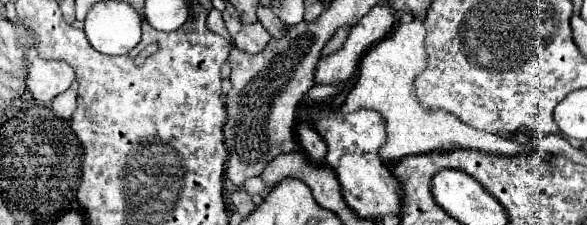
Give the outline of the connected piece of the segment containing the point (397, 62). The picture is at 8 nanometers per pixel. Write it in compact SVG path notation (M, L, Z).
M416 20L412 24L398 24L386 38L378 44L370 46L370 50L360 60L358 80L348 92L340 112L350 114L362 108L376 110L386 122L386 142L380 148L382 160L398 160L410 154L428 154L430 150L446 148L476 148L502 156L518 156L530 152L532 146L522 146L512 140L504 140L496 134L488 134L476 128L462 124L456 116L444 110L424 110L414 94L414 80L426 66L426 50L424 50L424 24Z

